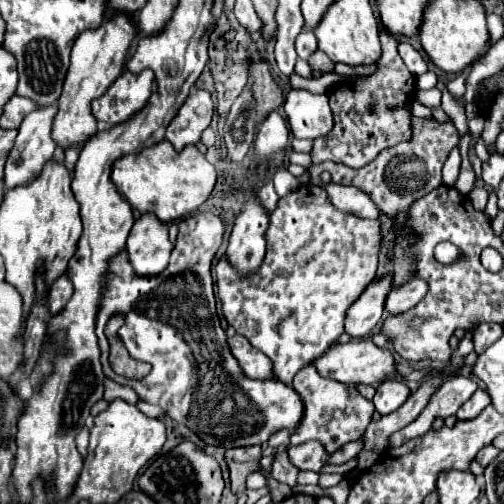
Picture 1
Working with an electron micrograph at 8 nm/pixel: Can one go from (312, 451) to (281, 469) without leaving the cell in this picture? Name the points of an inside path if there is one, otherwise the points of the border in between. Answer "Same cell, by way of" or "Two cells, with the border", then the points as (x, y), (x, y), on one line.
Two cells, with the border (287, 449), (288, 456), (290, 457), (292, 464), (294, 466), (297, 466), (297, 469), (300, 469), (301, 471)

